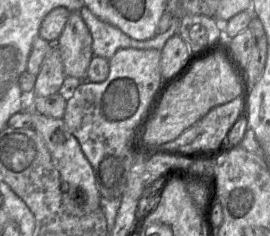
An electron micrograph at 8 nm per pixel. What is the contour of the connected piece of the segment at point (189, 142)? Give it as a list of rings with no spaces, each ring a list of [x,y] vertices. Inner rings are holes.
[[[240,96],[212,108],[205,116],[171,142],[158,147],[161,150],[195,151],[217,147],[238,117]]]

